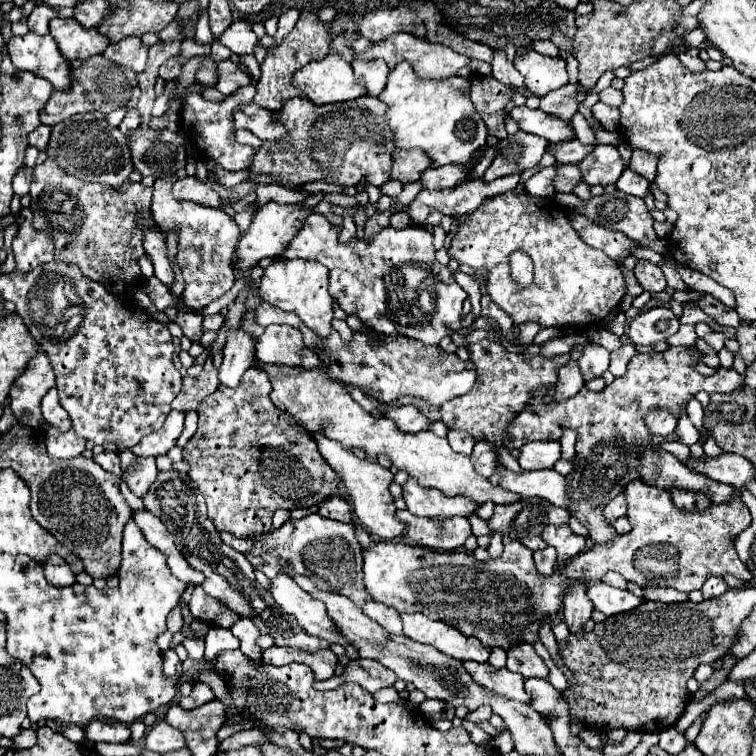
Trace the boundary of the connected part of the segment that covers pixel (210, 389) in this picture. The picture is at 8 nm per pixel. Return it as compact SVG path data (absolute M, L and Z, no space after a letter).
M213 368L211 372L201 372L197 378L185 376L183 378L183 388L177 394L177 398L173 400L173 410L179 412L189 412L189 410L197 410L199 404L211 396L215 390L219 388L219 380L217 380L217 368Z

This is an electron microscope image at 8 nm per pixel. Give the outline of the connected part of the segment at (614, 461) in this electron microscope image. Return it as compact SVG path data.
M669 346L665 352L635 354L629 362L627 374L615 378L601 392L587 390L585 386L569 400L551 404L531 404L507 426L504 445L520 449L525 442L560 440L565 428L577 432L577 444L581 444L583 458L573 460L573 472L567 474L567 488L571 492L571 514L589 530L595 544L609 544L617 534L603 518L603 506L623 492L633 480L641 480L639 474L639 450L659 448L653 442L653 434L647 430L645 416L657 408L667 410L675 418L681 418L687 402L697 392L723 392L729 394L743 384L743 376L735 370L717 368L713 376L699 374L693 364L703 364L701 354L693 346Z

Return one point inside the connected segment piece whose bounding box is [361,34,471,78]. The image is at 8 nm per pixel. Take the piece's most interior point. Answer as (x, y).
(429, 60)

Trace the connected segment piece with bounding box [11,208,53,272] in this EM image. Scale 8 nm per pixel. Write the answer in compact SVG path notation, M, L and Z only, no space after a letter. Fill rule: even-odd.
M23 208L21 218L19 218L21 220L21 232L15 234L13 244L11 244L17 270L21 270L21 272L31 272L39 264L53 260L51 238L47 238L47 234L43 234L43 230L41 230L41 234L33 232L29 218L31 218L31 210Z

